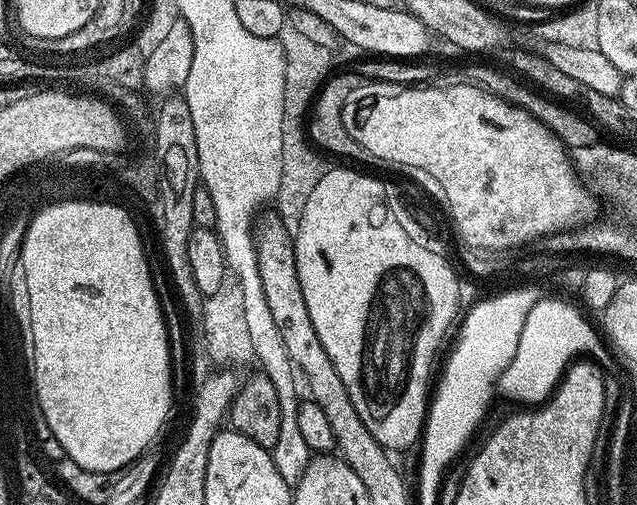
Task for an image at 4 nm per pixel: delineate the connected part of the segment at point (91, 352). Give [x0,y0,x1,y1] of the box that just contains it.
[19,204,168,472]

